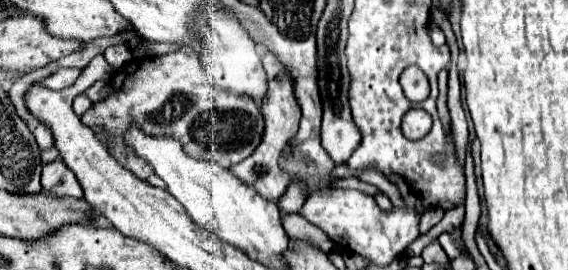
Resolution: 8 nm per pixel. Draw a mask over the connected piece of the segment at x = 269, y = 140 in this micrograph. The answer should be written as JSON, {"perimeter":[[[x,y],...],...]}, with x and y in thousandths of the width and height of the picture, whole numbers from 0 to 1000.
{"perimeter":[[[468,196],[465,204],[465,256],[472,270],[472,367],[461,381],[461,419],[465,419],[465,507],[458,522],[458,537],[451,544],[451,559],[444,567],[444,581],[433,581],[430,596],[423,596],[423,611],[405,619],[408,648],[423,656],[423,670],[430,670],[433,685],[444,685],[458,730],[465,730],[468,744],[482,744],[493,722],[500,722],[500,707],[507,700],[507,641],[493,626],[493,589],[500,581],[500,559],[507,552],[507,530],[514,515],[514,493],[521,493],[525,478],[525,448],[528,448],[528,396],[521,381],[518,359],[518,315],[514,293],[507,285],[504,256],[493,241],[493,226],[479,204]]]}

